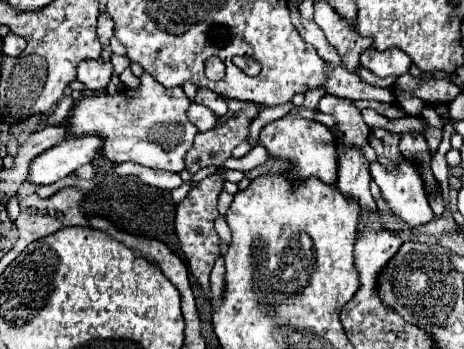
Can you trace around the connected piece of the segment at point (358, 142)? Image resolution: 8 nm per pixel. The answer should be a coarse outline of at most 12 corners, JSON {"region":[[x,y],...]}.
{"region":[[324,95],[318,111],[336,119],[344,149],[360,147],[370,163],[376,153],[370,129],[352,101]]}

